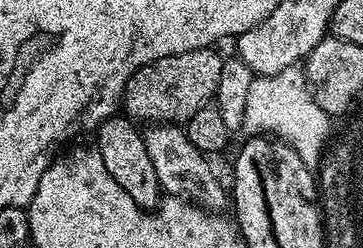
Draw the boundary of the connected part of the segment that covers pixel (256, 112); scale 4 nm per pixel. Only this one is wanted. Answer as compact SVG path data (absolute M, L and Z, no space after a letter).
M294 66L272 76L256 75L246 99L242 131L247 134L270 134L286 144L309 166L323 159L323 153L333 136L332 117L315 101L315 93L307 82L307 73Z

